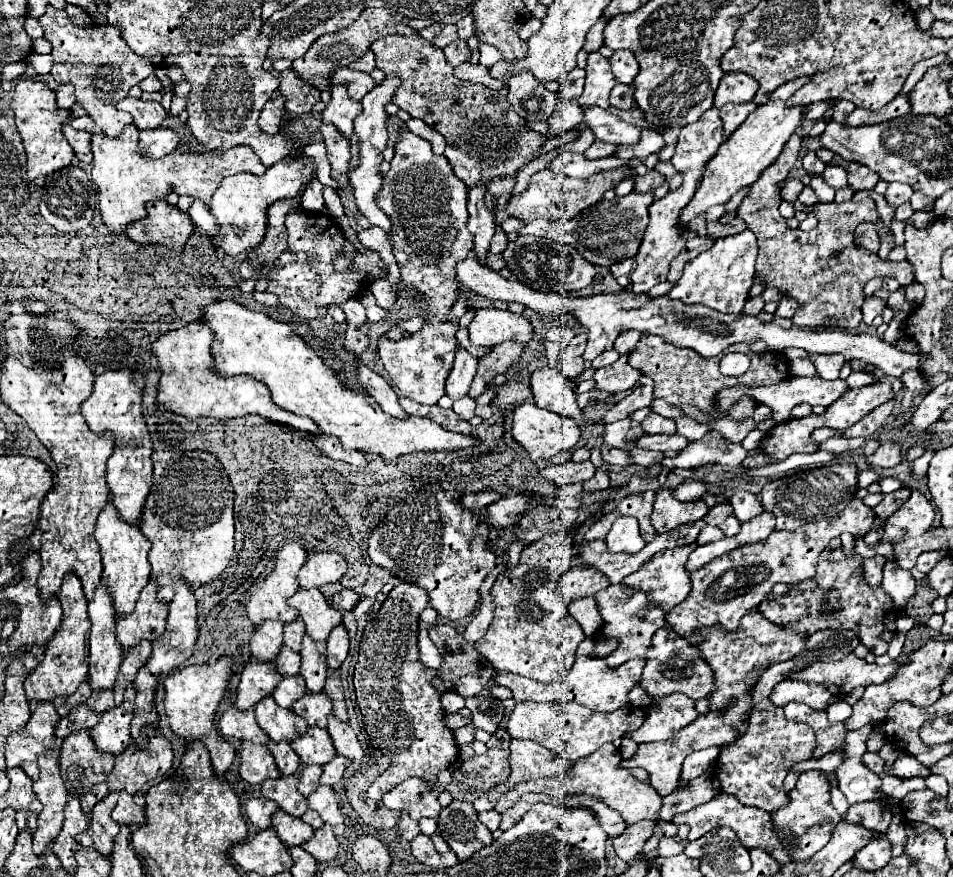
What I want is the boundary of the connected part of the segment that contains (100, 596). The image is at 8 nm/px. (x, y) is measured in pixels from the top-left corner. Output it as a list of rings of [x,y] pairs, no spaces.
[[[102,583],[96,587],[92,603],[88,603],[88,615],[92,621],[90,629],[90,673],[88,681],[92,689],[112,689],[120,663],[122,663],[122,645],[116,637],[116,609],[112,609],[112,595],[106,591],[108,587]]]

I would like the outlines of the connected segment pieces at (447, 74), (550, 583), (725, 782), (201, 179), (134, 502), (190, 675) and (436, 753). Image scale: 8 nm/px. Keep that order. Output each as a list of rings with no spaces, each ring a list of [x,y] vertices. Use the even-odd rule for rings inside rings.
[[[388,35],[380,41],[376,41],[370,47],[376,55],[376,67],[382,69],[386,75],[396,75],[400,77],[400,87],[392,95],[392,103],[396,103],[400,109],[408,111],[412,117],[422,119],[428,123],[432,129],[436,129],[444,139],[446,139],[446,151],[444,157],[450,161],[450,167],[458,179],[466,183],[468,189],[472,185],[490,185],[494,179],[500,177],[516,177],[520,169],[524,169],[530,161],[540,159],[542,145],[546,143],[546,137],[532,131],[526,123],[526,119],[508,105],[508,89],[490,89],[482,83],[470,83],[454,77],[454,65],[450,65],[444,57],[442,49],[436,49],[430,41],[426,41],[420,35],[412,37],[400,37],[400,35]]]
[[[578,525],[526,545],[520,555],[520,563],[498,575],[494,587],[490,589],[494,619],[488,633],[474,643],[476,651],[496,669],[518,673],[540,683],[550,683],[562,679],[572,667],[576,649],[586,635],[580,623],[570,617],[568,603],[556,599],[558,579],[572,567],[576,531]]]
[[[770,699],[760,701],[748,719],[748,729],[730,745],[722,747],[716,763],[716,779],[720,781],[720,791],[734,795],[744,805],[752,805],[764,811],[774,811],[788,801],[784,791],[784,777],[788,769],[804,759],[810,759],[814,749],[814,731],[804,723],[786,721],[780,707],[774,707]]]
[[[126,125],[120,137],[92,135],[90,145],[94,153],[92,181],[98,185],[100,215],[106,215],[106,225],[114,233],[122,233],[130,221],[146,217],[148,201],[166,199],[166,195],[172,191],[176,191],[178,195],[198,197],[208,205],[212,193],[226,175],[236,175],[240,171],[254,175],[266,173],[262,161],[246,145],[218,153],[190,153],[184,149],[176,149],[162,159],[144,157],[142,153],[138,153],[138,129],[134,125]]]
[[[134,369],[106,371],[96,377],[92,395],[82,403],[82,415],[94,433],[112,431],[116,437],[114,453],[108,459],[108,485],[114,495],[114,505],[128,523],[136,523],[142,517],[144,499],[152,481],[152,441],[142,415],[142,391],[146,375]]]
[[[220,657],[214,665],[190,665],[178,669],[172,675],[168,675],[164,681],[164,689],[166,689],[164,705],[166,705],[166,715],[172,731],[184,737],[186,743],[202,741],[210,751],[212,769],[218,777],[222,777],[234,761],[234,745],[228,743],[214,727],[214,713],[224,695],[226,683],[230,679],[230,667],[232,661],[228,657]]]
[[[402,581],[396,585],[384,605],[380,607],[378,615],[364,627],[358,663],[354,667],[354,689],[356,689],[356,703],[364,717],[364,727],[370,737],[370,743],[378,747],[384,755],[390,757],[390,767],[370,785],[368,797],[382,799],[384,793],[392,791],[398,783],[418,777],[428,785],[436,785],[438,773],[446,769],[458,757],[458,745],[454,741],[454,733],[444,727],[444,715],[440,709],[440,693],[432,685],[436,677],[434,669],[428,669],[418,659],[418,617],[424,607],[428,607],[428,595],[418,585]]]

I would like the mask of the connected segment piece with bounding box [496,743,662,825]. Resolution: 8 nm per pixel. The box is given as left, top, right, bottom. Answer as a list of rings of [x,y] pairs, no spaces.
[[[612,743],[602,745],[602,747],[600,747],[598,751],[594,751],[592,755],[588,755],[588,757],[576,761],[574,767],[572,767],[564,777],[553,778],[553,781],[552,778],[544,778],[538,782],[536,779],[526,781],[526,783],[518,783],[512,791],[504,793],[504,795],[498,799],[496,811],[498,811],[498,813],[506,811],[508,807],[512,807],[520,797],[530,793],[530,791],[537,794],[545,792],[544,794],[549,796],[551,801],[552,799],[556,800],[557,805],[561,807],[563,806],[563,798],[567,795],[588,793],[588,795],[594,795],[594,797],[602,799],[606,805],[614,807],[614,809],[622,815],[622,819],[624,819],[628,825],[638,823],[638,821],[642,821],[642,819],[656,819],[658,813],[660,813],[660,807],[662,807],[662,797],[660,797],[650,785],[636,781],[636,779],[630,775],[628,769],[620,767],[620,761],[622,761],[620,751],[618,751]]]

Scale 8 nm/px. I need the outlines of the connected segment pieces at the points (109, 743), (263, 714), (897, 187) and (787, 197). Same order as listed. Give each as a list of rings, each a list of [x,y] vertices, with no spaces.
[[[130,685],[126,689],[124,703],[120,707],[104,711],[96,727],[90,729],[90,735],[100,751],[118,755],[126,749],[126,745],[132,741],[130,737],[132,711],[134,711],[134,687]]]
[[[270,695],[260,699],[254,709],[258,725],[268,733],[272,741],[282,741],[282,739],[292,741],[298,735],[302,735],[304,729],[308,727],[308,723],[302,717],[298,717],[290,709],[278,707]]]
[[[888,183],[888,189],[886,189],[886,201],[890,207],[898,209],[902,203],[908,203],[910,195],[912,195],[912,187],[910,185],[904,185],[904,183]]]
[[[788,179],[786,183],[784,183],[784,187],[780,189],[780,197],[784,199],[784,201],[790,201],[790,203],[794,203],[796,201],[796,197],[798,197],[798,193],[802,191],[802,181],[800,179]]]

